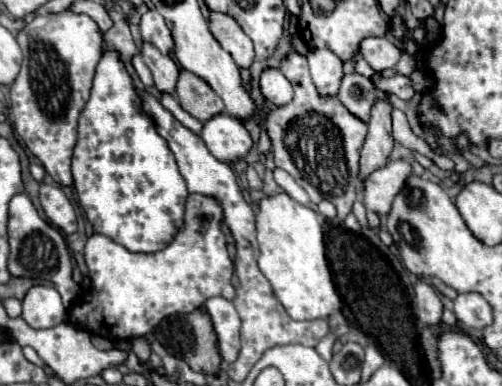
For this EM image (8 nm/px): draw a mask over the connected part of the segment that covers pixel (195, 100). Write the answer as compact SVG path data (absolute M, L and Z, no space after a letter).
M181 69L179 73L175 97L179 105L199 121L211 119L211 115L223 111L223 101L219 99L219 95L201 77L187 69Z

